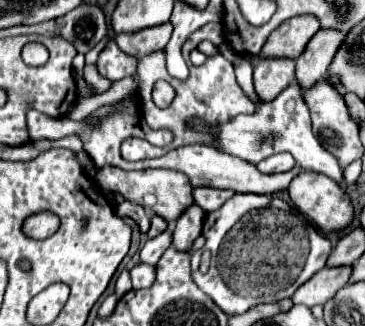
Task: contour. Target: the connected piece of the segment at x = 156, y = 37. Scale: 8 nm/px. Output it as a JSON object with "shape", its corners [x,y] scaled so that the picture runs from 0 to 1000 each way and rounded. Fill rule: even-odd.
{"shape":[[[438,74],[427,86],[400,86],[373,104],[323,104],[318,135],[340,166],[356,166],[367,178],[395,178],[427,153],[444,153],[466,123],[466,80]]]}

